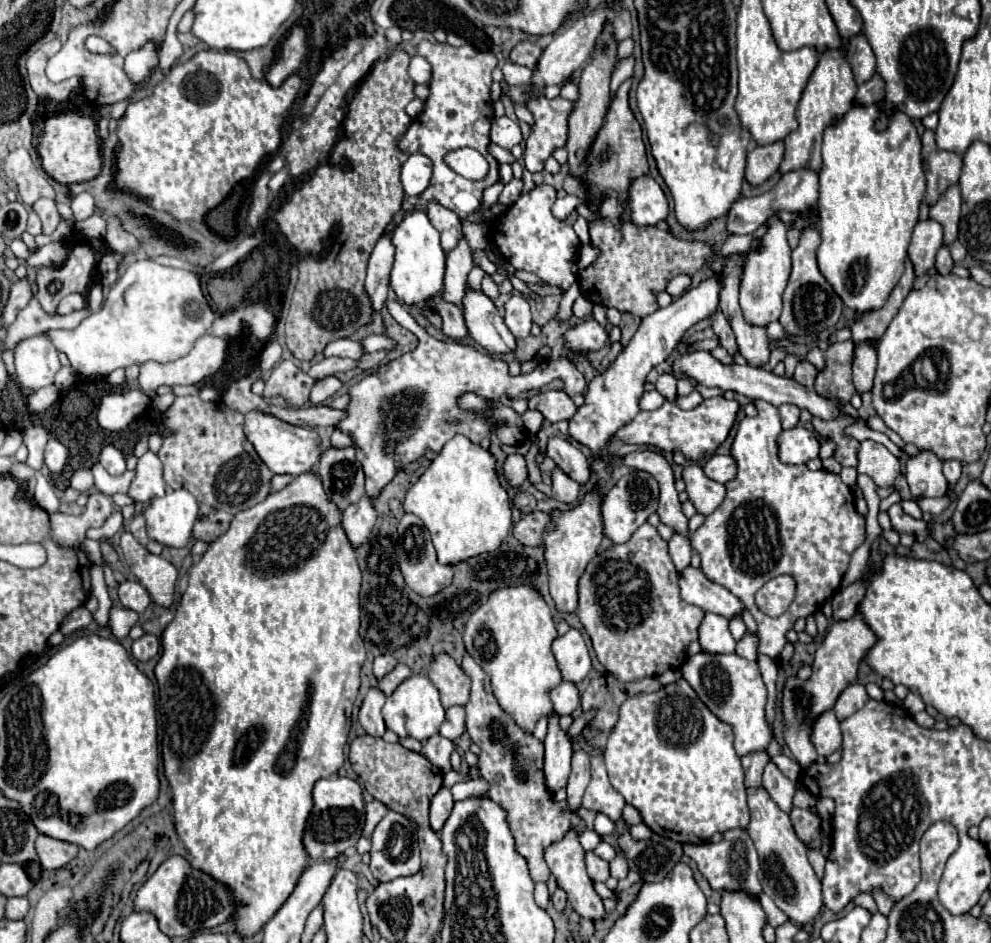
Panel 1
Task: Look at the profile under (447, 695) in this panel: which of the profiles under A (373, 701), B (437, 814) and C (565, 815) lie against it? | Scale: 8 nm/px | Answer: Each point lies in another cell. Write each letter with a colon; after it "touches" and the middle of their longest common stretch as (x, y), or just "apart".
A: apart
B: apart
C: touches (470, 683)

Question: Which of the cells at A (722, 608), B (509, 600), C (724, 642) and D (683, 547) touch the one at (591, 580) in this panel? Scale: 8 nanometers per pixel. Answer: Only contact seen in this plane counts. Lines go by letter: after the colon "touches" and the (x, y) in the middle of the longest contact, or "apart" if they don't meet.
A: touches (684, 599)
B: apart
C: touches (699, 625)
D: touches (671, 558)

